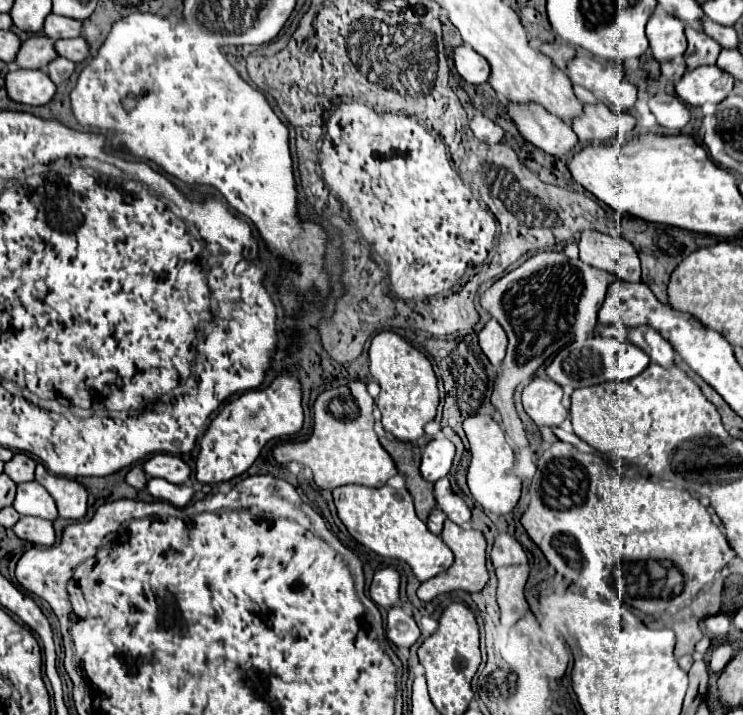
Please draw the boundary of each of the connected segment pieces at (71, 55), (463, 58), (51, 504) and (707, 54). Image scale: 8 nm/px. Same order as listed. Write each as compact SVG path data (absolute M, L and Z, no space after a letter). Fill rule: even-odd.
M71 38L71 40L57 40L53 44L55 52L61 56L61 58L67 58L67 60L73 60L73 62L81 62L87 58L89 54L89 46L83 38Z
M467 44L457 46L453 50L453 62L455 62L457 74L465 82L475 86L487 82L487 74L491 72L491 68L487 66L487 60L481 54L475 54L475 50L471 50Z
M39 482L19 484L13 508L21 516L37 516L37 518L45 518L45 520L57 518L55 500L47 494L47 490L43 486L39 486Z
M685 28L685 34L687 34L687 42L689 42L689 46L685 50L687 70L693 70L703 64L715 64L719 52L721 52L719 42L715 42L711 36L707 36L699 28Z

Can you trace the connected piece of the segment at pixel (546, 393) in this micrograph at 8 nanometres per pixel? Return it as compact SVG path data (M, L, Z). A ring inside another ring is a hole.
M535 376L521 394L523 408L537 426L559 426L567 418L567 410L561 404L563 390L549 378Z

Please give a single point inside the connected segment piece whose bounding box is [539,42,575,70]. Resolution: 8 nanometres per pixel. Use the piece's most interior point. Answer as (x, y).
(560, 53)

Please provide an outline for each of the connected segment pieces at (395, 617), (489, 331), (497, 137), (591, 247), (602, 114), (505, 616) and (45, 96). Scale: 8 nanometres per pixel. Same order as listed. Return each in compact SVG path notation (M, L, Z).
M393 606L387 612L387 638L397 648L413 646L419 640L419 636L421 636L421 632L419 632L417 622L413 620L411 614L405 614L401 610L401 606Z
M491 318L485 324L485 328L479 332L479 346L493 366L499 366L503 362L507 336L505 336L505 330L499 326L499 322L495 322L495 318Z
M477 114L471 120L471 130L481 142L487 142L487 144L497 144L503 138L503 130L483 114Z
M583 230L579 238L579 258L585 264L615 274L621 280L639 280L639 254L633 244L621 236L603 234L597 230Z
M583 104L583 112L571 120L573 132L581 144L613 140L619 132L631 132L635 120L629 114L613 114L605 104Z
M513 564L495 568L497 574L497 604L501 610L501 624L513 626L529 608L523 596L523 588L527 582L529 566L527 564Z
M11 70L5 76L7 96L27 106L43 106L55 94L55 84L41 70Z

